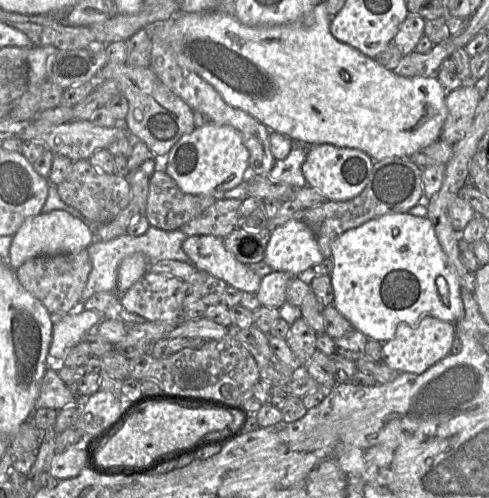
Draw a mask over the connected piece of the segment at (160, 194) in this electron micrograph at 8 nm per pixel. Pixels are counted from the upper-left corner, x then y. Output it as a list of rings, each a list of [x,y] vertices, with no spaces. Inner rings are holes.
[[[158,168],[149,179],[145,216],[150,226],[165,231],[179,230],[216,201],[212,195],[192,195],[180,190],[164,169]]]

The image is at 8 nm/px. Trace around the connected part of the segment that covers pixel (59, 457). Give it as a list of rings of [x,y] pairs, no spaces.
[[[85,439],[65,452],[55,454],[48,473],[58,480],[71,479],[79,475],[83,468],[91,465],[91,439]]]

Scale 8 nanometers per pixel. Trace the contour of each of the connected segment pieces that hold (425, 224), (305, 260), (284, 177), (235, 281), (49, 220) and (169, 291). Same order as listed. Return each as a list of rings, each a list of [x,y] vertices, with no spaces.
[[[409,213],[386,214],[349,229],[331,245],[333,270],[330,274],[334,291],[333,306],[368,339],[384,344],[393,339],[399,324],[416,326],[426,317],[456,323],[465,315],[461,299],[461,286],[449,266],[428,217]]]
[[[292,219],[272,229],[264,260],[274,271],[299,275],[321,263],[324,256],[316,238],[302,220]]]
[[[293,147],[288,156],[283,160],[276,160],[268,176],[291,185],[294,188],[308,186],[302,173],[302,164],[307,156],[307,150]]]
[[[213,235],[188,236],[182,248],[198,271],[205,271],[244,293],[256,294],[261,279],[229,252],[223,239]]]
[[[63,210],[41,213],[27,218],[13,236],[7,264],[16,270],[31,258],[77,253],[95,240],[94,230],[70,213]]]
[[[148,271],[119,295],[119,304],[126,311],[147,321],[169,321],[178,318],[187,294],[186,282],[171,274]]]

